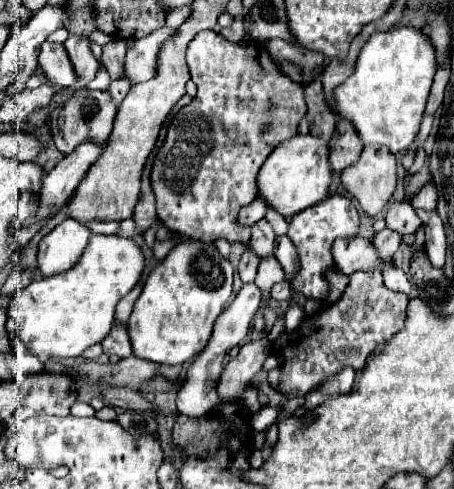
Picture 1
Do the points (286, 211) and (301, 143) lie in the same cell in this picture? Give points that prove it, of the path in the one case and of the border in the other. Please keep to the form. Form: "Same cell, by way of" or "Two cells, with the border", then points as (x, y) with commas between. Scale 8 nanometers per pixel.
Same cell, by way of (292, 156)

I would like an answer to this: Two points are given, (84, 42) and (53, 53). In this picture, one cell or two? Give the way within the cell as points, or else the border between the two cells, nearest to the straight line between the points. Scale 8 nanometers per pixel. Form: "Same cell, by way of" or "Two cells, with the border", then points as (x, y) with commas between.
Two cells, with the border (63, 44), (63, 47), (66, 47), (70, 55), (74, 70), (79, 76), (79, 82), (76, 85), (64, 88)

